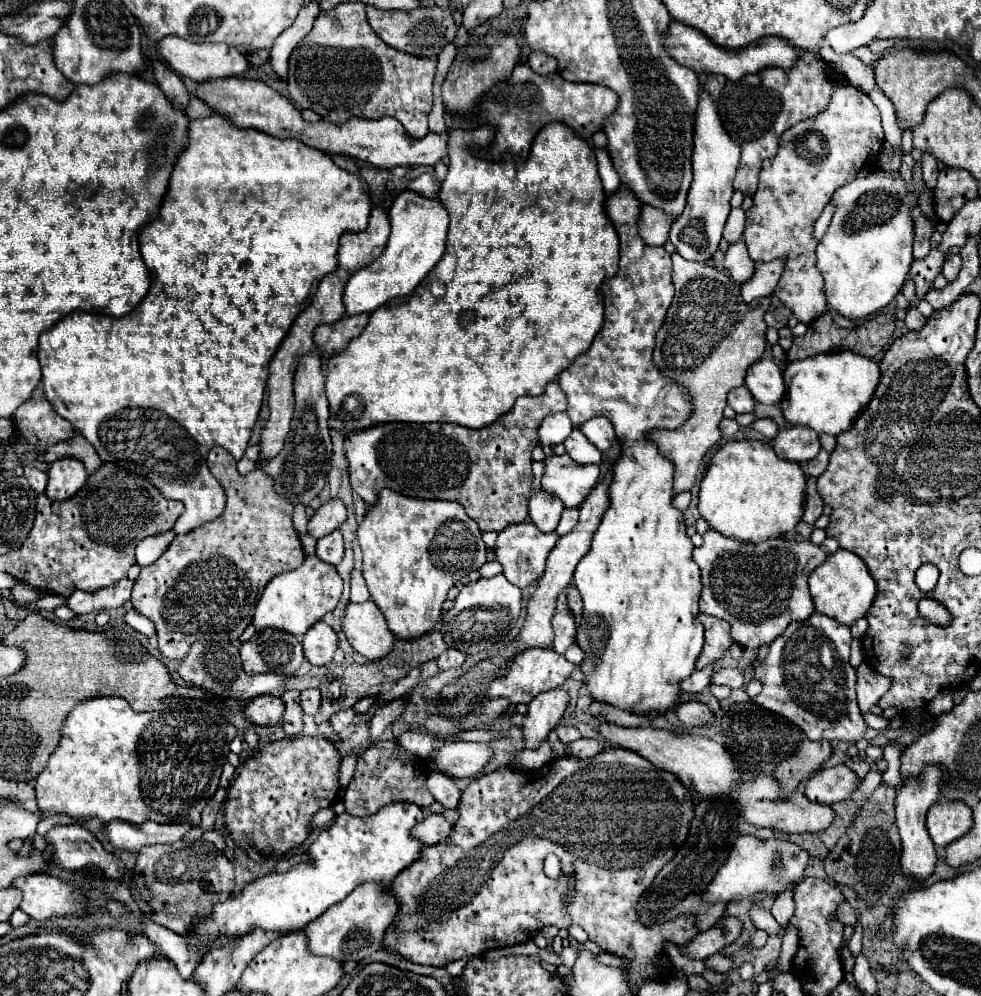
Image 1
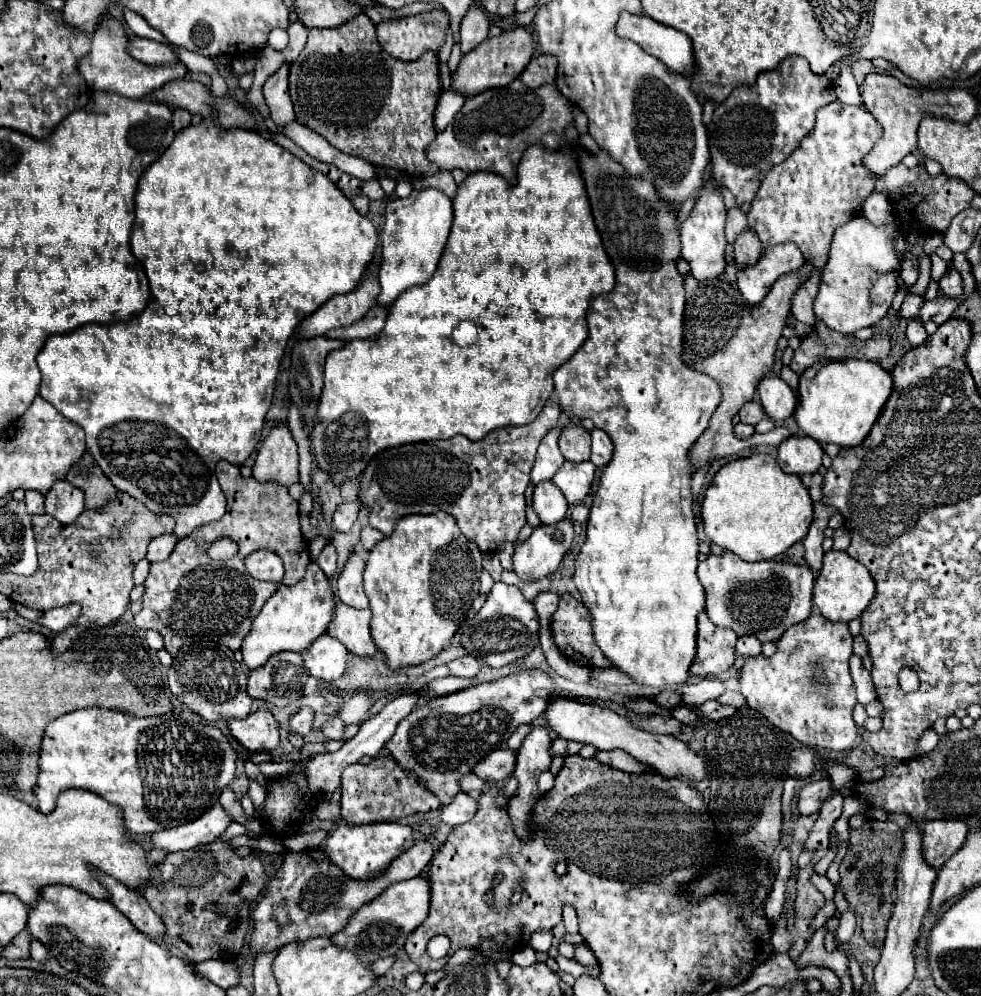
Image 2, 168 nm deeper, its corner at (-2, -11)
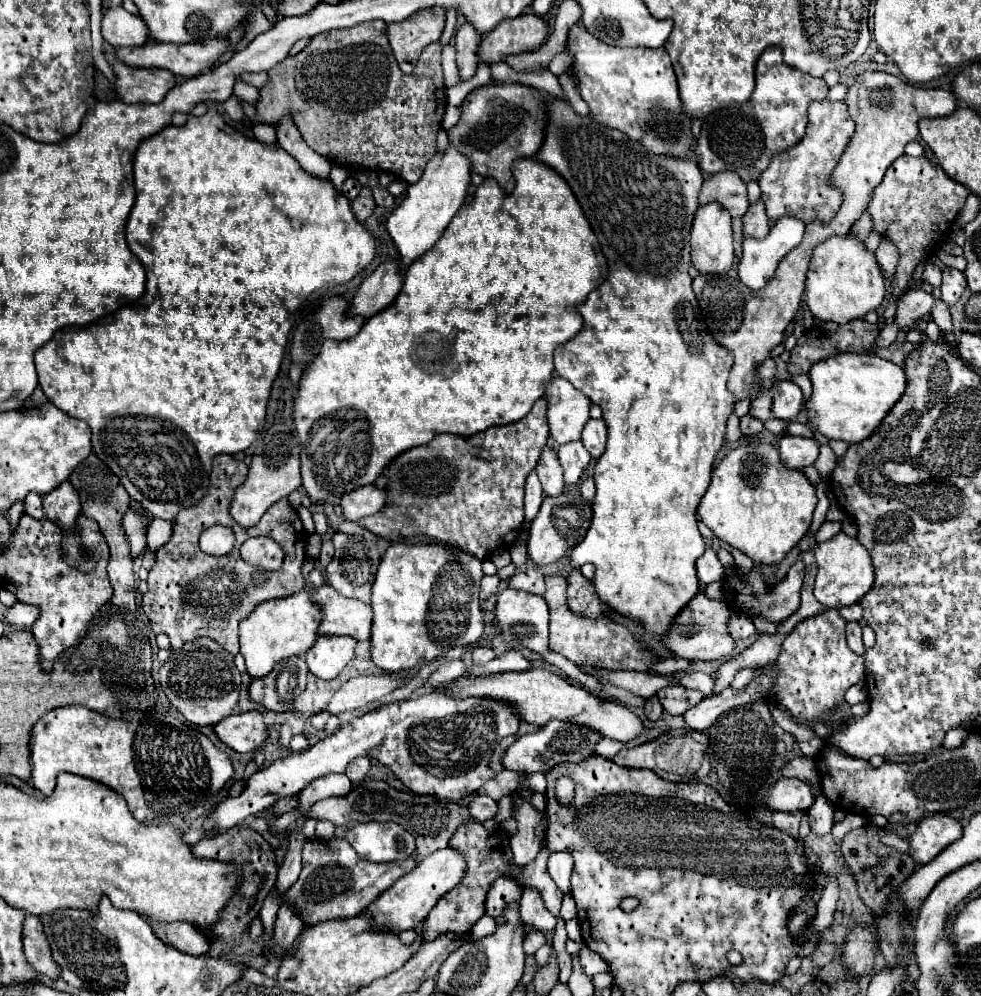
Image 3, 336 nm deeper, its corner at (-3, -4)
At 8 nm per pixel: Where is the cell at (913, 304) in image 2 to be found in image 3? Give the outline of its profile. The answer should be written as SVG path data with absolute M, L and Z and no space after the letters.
M886 323L886 325L882 327L882 331L878 333L876 341L874 341L874 349L880 349L880 347L890 347L890 345L894 343L896 335L898 335L898 325L896 325L896 323Z

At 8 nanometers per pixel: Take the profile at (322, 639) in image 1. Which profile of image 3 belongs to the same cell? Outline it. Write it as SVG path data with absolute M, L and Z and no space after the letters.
M318 637L312 649L306 653L310 673L320 679L334 679L354 657L354 637Z

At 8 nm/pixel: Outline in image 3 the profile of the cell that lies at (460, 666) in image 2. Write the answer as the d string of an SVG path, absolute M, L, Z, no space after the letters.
M476 647L472 651L472 663L476 665L482 665L482 663L488 663L490 659L494 659L496 653L490 649L490 647Z

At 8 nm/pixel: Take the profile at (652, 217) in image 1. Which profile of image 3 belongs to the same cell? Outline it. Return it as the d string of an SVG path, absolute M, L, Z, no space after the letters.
M720 171L704 181L700 205L706 205L706 201L718 201L732 217L742 217L750 205L746 183L734 171Z

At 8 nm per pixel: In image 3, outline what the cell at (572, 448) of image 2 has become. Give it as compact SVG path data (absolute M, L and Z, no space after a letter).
M554 375L546 387L544 399L548 401L546 419L554 443L562 445L568 441L578 441L582 427L590 419L588 397L560 375Z

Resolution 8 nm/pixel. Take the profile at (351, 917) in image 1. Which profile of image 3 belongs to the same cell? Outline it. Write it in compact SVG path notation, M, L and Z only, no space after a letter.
M446 847L442 851L436 851L430 857L426 857L414 871L410 871L408 875L398 879L386 893L382 893L366 909L366 913L374 915L376 925L380 925L382 929L388 929L392 933L400 933L400 931L418 927L428 917L430 909L438 903L438 899L460 885L464 873L466 873L466 859L462 853L458 853L458 849Z

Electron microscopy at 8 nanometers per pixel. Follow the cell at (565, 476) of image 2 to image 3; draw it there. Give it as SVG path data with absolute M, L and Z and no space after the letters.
M570 441L566 445L558 447L558 457L560 457L560 465L564 469L564 481L566 485L576 485L582 471L586 469L586 465L590 463L590 453L586 451L586 447L580 441Z

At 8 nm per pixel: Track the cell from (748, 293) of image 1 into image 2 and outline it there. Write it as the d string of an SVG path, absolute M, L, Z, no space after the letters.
M779 244L777 248L769 248L759 258L757 266L747 266L737 272L739 292L747 300L747 304L757 306L769 292L775 280L785 274L797 272L805 264L799 248L795 244Z

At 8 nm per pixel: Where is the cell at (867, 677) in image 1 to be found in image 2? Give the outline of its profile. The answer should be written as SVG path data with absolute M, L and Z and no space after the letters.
M853 654L851 660L849 660L849 664L851 664L851 676L853 676L853 682L855 682L855 688L857 688L857 700L859 700L859 704L865 706L865 704L877 700L873 678L871 678L869 670L863 668L861 658Z

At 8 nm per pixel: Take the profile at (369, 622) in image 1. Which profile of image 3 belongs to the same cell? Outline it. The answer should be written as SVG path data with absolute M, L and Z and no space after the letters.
M328 583L322 587L310 587L310 601L322 611L318 635L350 635L358 641L366 641L370 637L370 605L342 597Z

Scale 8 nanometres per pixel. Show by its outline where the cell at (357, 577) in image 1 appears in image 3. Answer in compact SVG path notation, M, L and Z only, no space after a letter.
M334 533L332 543L336 553L332 563L326 567L326 583L332 585L344 597L354 597L364 603L370 603L370 589L382 557L380 547L376 545L376 541L368 541L360 535L344 535L344 533Z

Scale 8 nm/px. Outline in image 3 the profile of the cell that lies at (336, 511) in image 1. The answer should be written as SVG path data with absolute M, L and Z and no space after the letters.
M364 485L346 497L342 497L344 517L350 521L360 521L366 515L378 513L386 505L386 491L378 489L376 485Z

